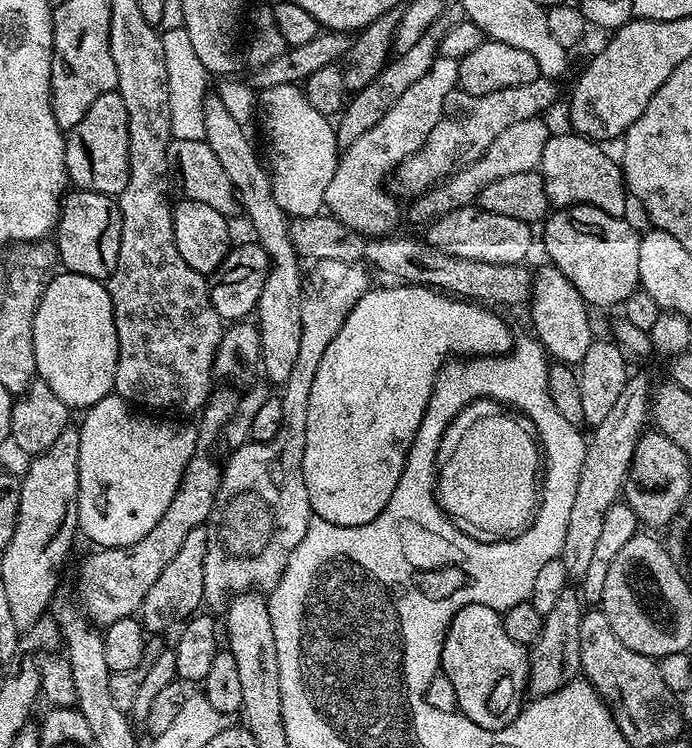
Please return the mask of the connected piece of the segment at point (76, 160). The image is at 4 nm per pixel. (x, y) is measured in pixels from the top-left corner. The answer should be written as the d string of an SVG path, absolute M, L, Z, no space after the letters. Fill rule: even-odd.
M119 92L102 94L102 98L97 98L94 106L86 110L86 118L82 118L82 122L67 133L64 157L69 181L77 189L101 192L113 198L126 190L130 174L130 134L126 122L126 102L122 102Z

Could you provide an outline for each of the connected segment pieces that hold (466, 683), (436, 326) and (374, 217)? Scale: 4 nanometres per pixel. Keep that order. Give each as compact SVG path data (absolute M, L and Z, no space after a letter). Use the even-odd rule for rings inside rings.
M485 604L462 606L462 610L458 610L454 614L452 625L448 627L440 655L442 674L446 678L450 678L450 683L454 685L454 691L458 694L460 715L486 730L498 730L507 724L514 723L525 707L524 696L526 697L528 692L529 649L506 634L503 620L504 617L501 613Z
M400 282L400 283L397 283L397 284L396 284L396 285L395 285L395 286L396 286L396 287L397 287L397 288L376 288L376 287L373 287L373 288L372 288L372 289L371 289L371 290L369 290L369 291L368 291L368 292L367 292L367 293L366 293L366 295L364 295L364 296L363 296L363 297L362 297L362 298L361 298L361 299L360 299L360 300L359 300L359 302L358 302L358 303L357 303L357 304L356 304L356 305L354 305L354 306L353 306L353 307L352 307L352 309L351 309L351 310L350 310L350 314L349 314L349 315L348 315L348 317L347 317L347 318L346 318L346 322L342 322L342 330L338 330L338 334L334 334L334 342L330 342L330 346L326 346L326 354L322 354L322 362L318 362L318 374L314 374L314 390L310 390L310 410L309 410L309 411L308 411L308 413L307 413L307 414L306 414L306 450L305 450L305 451L304 451L304 457L303 457L303 458L302 458L302 470L303 470L303 471L304 471L304 477L305 477L305 478L306 478L306 490L307 490L307 491L308 491L308 493L309 493L309 494L310 494L310 506L311 506L311 507L312 507L312 514L313 514L313 517L315 517L315 519L318 519L318 520L325 520L325 521L326 521L326 522L330 522L330 523L331 523L331 524L333 524L333 525L334 525L334 526L366 526L366 525L367 525L367 524L369 524L369 523L370 523L370 522L374 522L374 518L378 518L378 514L382 514L382 510L386 510L386 502L390 502L390 494L394 494L394 486L398 486L398 478L399 478L399 477L400 477L400 475L401 475L401 474L402 474L402 466L403 466L403 465L404 465L404 463L405 463L405 462L406 462L406 454L407 454L407 453L408 453L408 451L409 451L409 450L410 450L410 446L411 446L411 445L412 445L412 443L413 443L413 442L414 442L414 434L418 434L418 426L422 426L422 414L426 414L426 406L427 406L427 405L428 405L428 403L429 403L429 402L430 402L430 394L431 394L431 393L432 393L432 391L433 391L433 390L434 390L434 382L435 382L435 381L436 381L436 376L437 376L437 375L438 375L438 374L439 374L439 372L440 372L440 369L441 369L441 368L443 368L443 367L444 367L444 365L445 365L445 364L447 364L447 363L449 363L449 360L450 360L450 357L451 357L451 356L448 356L448 355L450 355L450 354L451 354L451 352L468 352L468 353L464 353L464 354L471 354L471 355L472 355L472 356L473 356L473 357L476 357L476 358L483 358L483 357L486 357L486 356L490 356L490 355L494 355L494 356L502 356L502 355L505 355L505 354L507 354L507 353L509 353L509 352L511 352L511 351L512 351L512 349L513 349L513 347L514 347L514 339L513 339L513 340L512 340L512 332L511 332L511 330L510 330L510 329L508 329L508 324L507 324L507 322L506 322L506 321L504 321L504 320L503 320L503 318L502 318L502 317L500 317L500 316L499 316L499 314L498 314L498 313L496 313L496 312L499 312L499 311L496 311L496 310L493 310L493 309L492 309L492 308L491 308L491 307L488 307L488 306L485 306L485 305L483 305L483 304L481 304L481 303L479 303L479 302L473 302L473 301L470 301L470 300L466 300L466 299L463 299L463 298L453 298L453 297L452 297L452 296L451 296L451 295L448 295L448 294L444 294L444 295L441 295L441 293L440 293L440 292L439 292L439 291L437 291L437 289L435 289L435 288L425 288L425 287L423 287L423 286L421 286L421 285L419 285L419 284L405 284L405 283L403 283L403 282Z
M441 55L430 70L382 114L382 122L370 126L362 138L352 141L343 149L340 161L336 163L334 178L326 186L324 203L327 211L336 219L363 236L375 238L397 231L396 223L402 220L402 208L397 197L386 187L386 181L398 165L410 158L430 138L438 118L442 118L442 106L451 92L457 91L459 59Z

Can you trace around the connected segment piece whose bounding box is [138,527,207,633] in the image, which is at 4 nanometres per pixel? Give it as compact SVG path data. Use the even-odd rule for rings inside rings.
M205 527L190 530L189 536L182 541L178 554L174 554L174 559L166 565L166 570L162 570L154 586L150 586L150 594L146 594L138 613L139 619L149 633L164 632L172 627L175 629L201 611L200 606L205 603L203 579L206 575L206 542Z

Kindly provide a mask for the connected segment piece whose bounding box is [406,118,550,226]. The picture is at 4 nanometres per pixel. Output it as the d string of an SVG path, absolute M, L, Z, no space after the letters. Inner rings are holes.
M526 118L514 122L514 126L506 126L506 130L502 130L502 134L498 134L498 138L494 138L494 142L490 142L490 147L486 149L486 154L482 154L482 158L470 162L470 166L452 173L447 180L435 184L428 191L415 197L407 205L407 219L409 216L414 223L421 224L421 226L427 225L438 219L439 216L445 216L459 208L475 205L479 201L482 190L486 190L486 186L490 186L494 182L499 182L501 178L507 178L510 174L537 171L540 167L542 150L550 135L550 129L542 121L543 119L540 118Z

